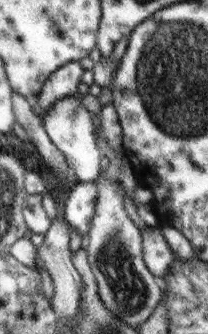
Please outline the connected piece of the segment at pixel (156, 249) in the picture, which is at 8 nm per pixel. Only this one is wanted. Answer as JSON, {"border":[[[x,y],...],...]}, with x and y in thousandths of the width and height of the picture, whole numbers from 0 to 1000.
{"border":[[[707,677],[673,698],[692,790],[726,820],[769,835],[822,808],[832,784],[856,772],[822,751],[769,683]]]}

